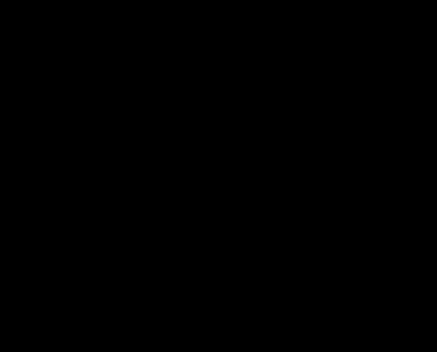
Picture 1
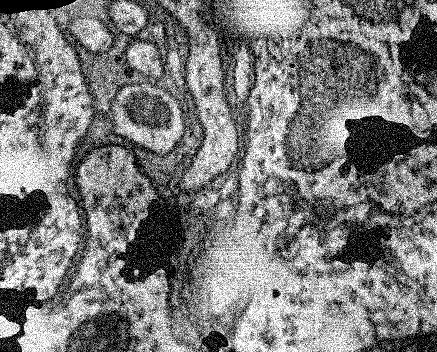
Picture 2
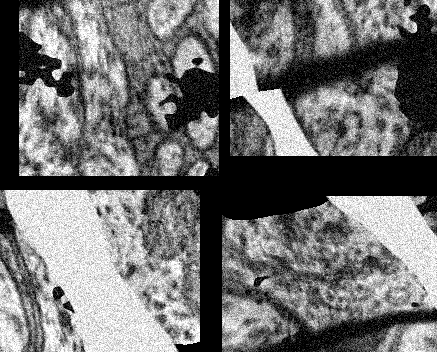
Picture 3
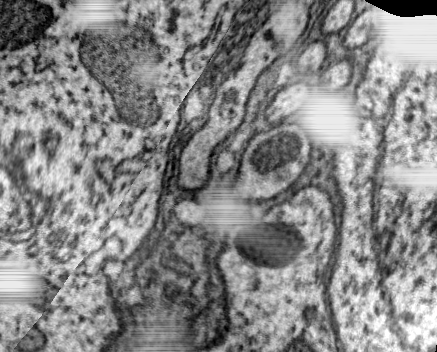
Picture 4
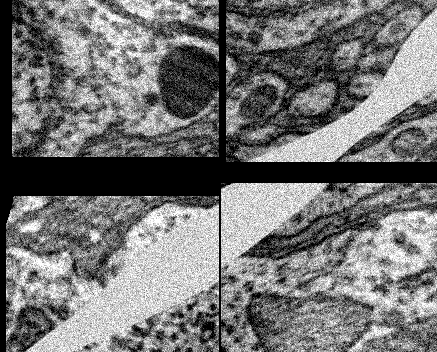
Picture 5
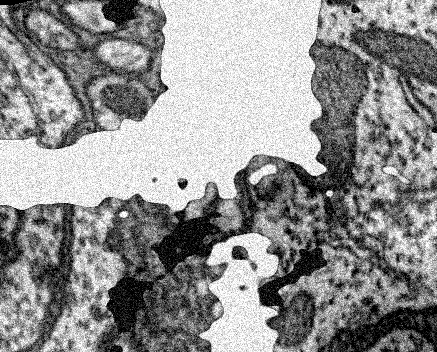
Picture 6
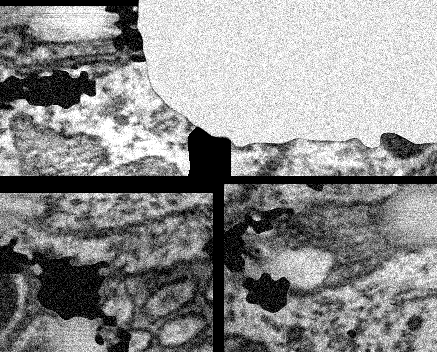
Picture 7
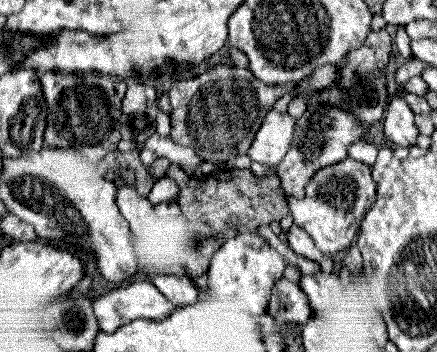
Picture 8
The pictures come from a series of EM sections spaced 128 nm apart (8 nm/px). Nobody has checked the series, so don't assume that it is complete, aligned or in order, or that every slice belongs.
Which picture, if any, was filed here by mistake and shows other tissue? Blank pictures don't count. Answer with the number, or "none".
8

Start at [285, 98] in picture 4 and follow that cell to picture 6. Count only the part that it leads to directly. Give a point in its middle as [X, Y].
[123, 54]

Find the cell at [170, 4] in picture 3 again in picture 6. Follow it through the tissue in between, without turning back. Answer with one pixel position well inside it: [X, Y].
[123, 110]

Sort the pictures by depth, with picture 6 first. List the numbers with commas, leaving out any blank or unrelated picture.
6, 2, 4, 5, 7, 3

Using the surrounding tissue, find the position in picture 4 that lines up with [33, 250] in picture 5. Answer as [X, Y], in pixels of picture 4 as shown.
[83, 347]

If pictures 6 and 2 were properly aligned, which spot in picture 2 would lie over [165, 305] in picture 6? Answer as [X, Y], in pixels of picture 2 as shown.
[167, 311]

